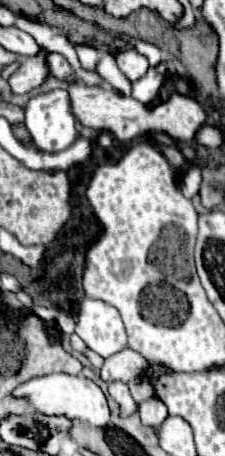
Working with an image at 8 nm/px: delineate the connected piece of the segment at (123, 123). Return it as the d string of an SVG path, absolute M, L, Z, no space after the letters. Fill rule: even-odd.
M82 82L68 86L68 92L72 98L74 116L80 120L80 124L94 128L94 130L100 130L100 132L106 130L114 138L118 138L120 142L130 142L130 140L136 140L144 134L154 134L154 132L164 132L172 140L188 142L188 140L194 140L198 128L206 120L204 108L194 98L182 96L178 92L172 94L166 102L160 102L152 108L138 102L132 96L118 96L114 90L100 88L100 86L86 86Z

